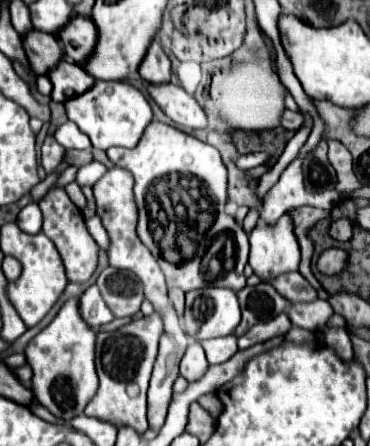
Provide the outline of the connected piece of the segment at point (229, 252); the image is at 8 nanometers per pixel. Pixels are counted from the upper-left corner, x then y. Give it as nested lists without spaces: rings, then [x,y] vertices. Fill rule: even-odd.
[[[153,120],[151,128],[145,130],[143,138],[139,140],[139,144],[131,150],[127,148],[111,148],[107,150],[109,160],[119,166],[125,168],[133,174],[135,178],[135,204],[139,210],[139,222],[137,222],[137,234],[141,238],[141,242],[151,250],[151,254],[157,258],[167,286],[169,288],[183,288],[183,292],[195,290],[195,288],[203,288],[203,286],[211,286],[211,284],[219,284],[219,286],[231,286],[233,290],[241,290],[247,284],[247,278],[243,274],[243,268],[247,264],[247,256],[249,256],[249,242],[247,242],[247,234],[243,230],[243,226],[225,212],[225,204],[227,204],[227,168],[221,162],[219,152],[189,136],[183,134],[181,130],[167,126],[163,122]],[[167,174],[181,174],[181,176],[195,176],[197,180],[201,180],[205,194],[203,194],[203,204],[193,204],[187,206],[185,216],[181,218],[179,230],[175,226],[175,252],[171,260],[165,260],[163,256],[163,248],[155,242],[153,232],[149,230],[149,210],[147,210],[147,192],[151,188],[151,184]]]

